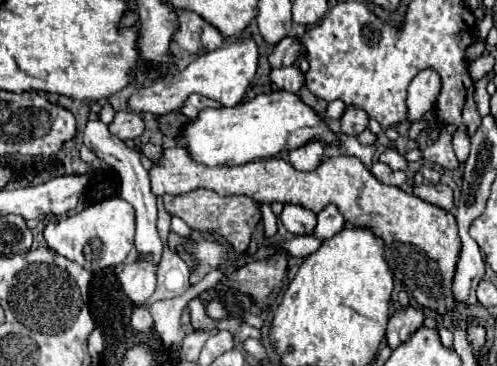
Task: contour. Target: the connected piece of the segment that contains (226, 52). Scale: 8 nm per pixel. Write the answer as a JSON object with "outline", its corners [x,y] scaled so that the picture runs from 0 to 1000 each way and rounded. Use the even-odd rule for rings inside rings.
{"outline":[[[489,104],[461,126],[449,126],[441,137],[404,148],[356,208],[348,208],[348,213],[336,208],[320,224],[308,224],[300,240],[272,251],[260,273],[260,295],[272,306],[340,311],[340,306],[364,301],[372,273],[384,257],[404,257],[404,262],[429,268],[429,273],[445,279],[449,290],[477,290],[485,279],[497,235],[505,230],[513,191],[517,191],[517,126],[513,126],[509,104]]]}

